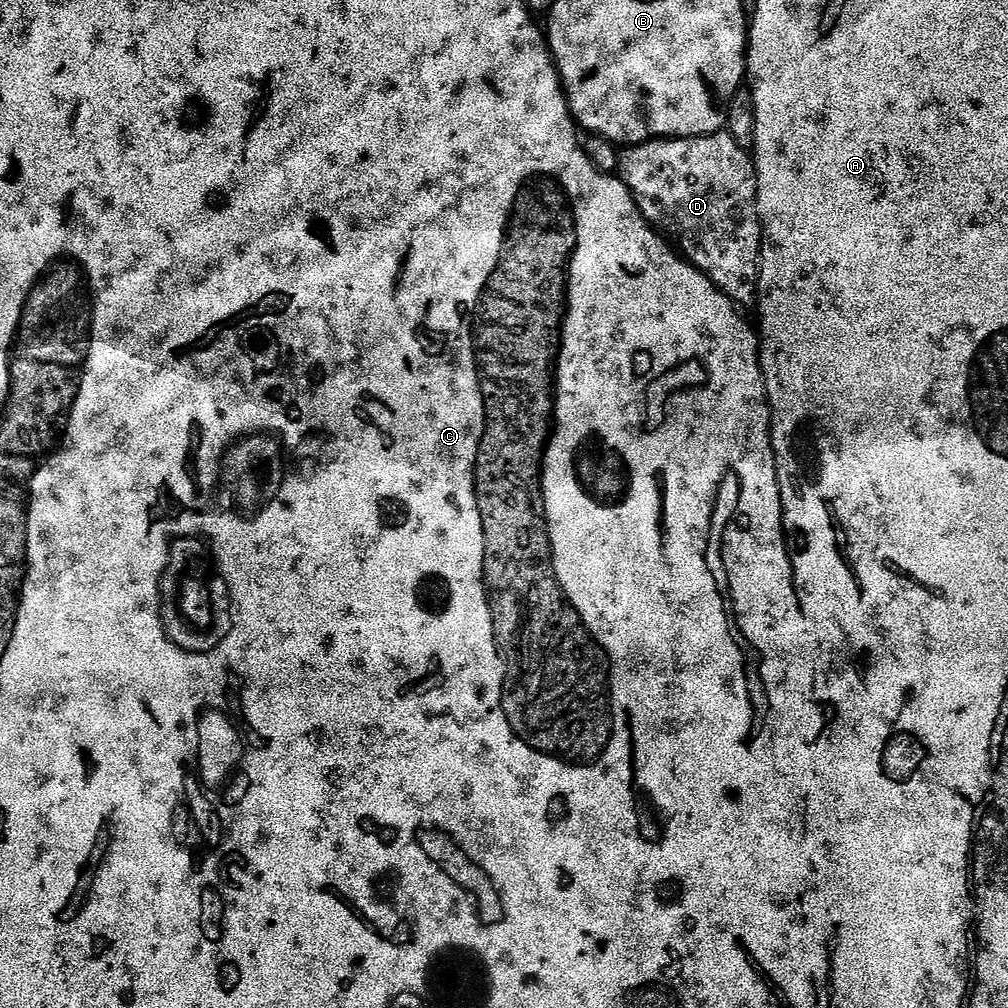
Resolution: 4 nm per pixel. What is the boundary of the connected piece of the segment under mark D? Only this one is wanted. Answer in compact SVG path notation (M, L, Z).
M728 130L709 136L648 140L621 152L618 175L636 197L636 205L648 223L671 238L684 259L705 272L737 306L755 305L764 227L758 214L753 153L747 152Z

